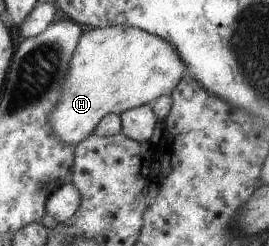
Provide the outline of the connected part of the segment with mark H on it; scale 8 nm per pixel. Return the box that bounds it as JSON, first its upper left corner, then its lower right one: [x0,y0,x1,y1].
[47,25,187,146]

